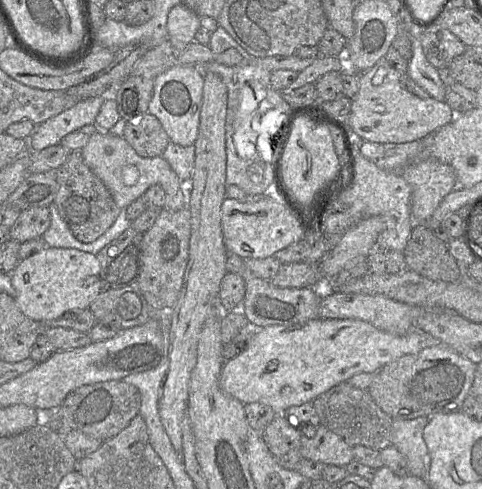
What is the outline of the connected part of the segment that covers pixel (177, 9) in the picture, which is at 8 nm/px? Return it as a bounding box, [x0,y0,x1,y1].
[167,4,200,50]

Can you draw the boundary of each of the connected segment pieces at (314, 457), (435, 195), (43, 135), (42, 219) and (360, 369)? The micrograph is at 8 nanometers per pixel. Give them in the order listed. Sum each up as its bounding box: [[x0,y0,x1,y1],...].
[[299,425,354,467],[360,141,458,225],[28,96,104,152],[10,207,50,244],[219,318,441,413]]

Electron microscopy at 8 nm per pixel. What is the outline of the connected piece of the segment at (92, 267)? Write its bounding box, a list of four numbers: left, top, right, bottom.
[11,246,102,323]

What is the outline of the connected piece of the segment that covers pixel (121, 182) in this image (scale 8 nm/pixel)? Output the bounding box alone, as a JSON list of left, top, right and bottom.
[81,131,187,211]

